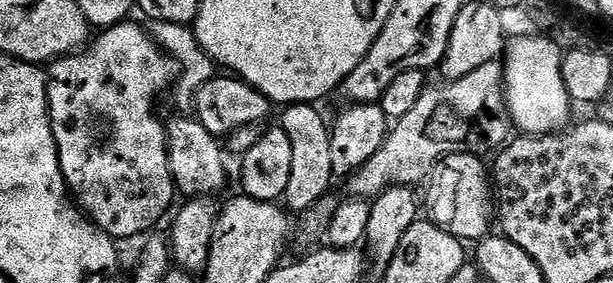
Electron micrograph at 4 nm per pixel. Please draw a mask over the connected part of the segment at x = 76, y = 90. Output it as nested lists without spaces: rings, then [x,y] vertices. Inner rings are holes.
[[[132,22],[103,28],[97,39],[95,36],[83,49],[55,60],[46,71],[48,115],[52,119],[64,182],[84,214],[117,241],[151,232],[155,228],[152,226],[168,210],[173,210],[172,198],[178,195],[170,173],[166,123],[152,112],[156,98],[173,86],[178,68],[151,34]]]

